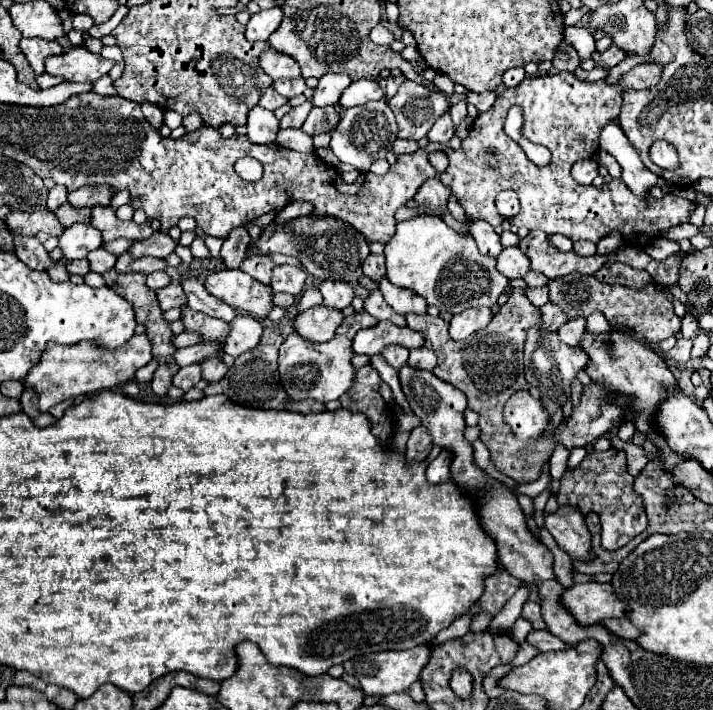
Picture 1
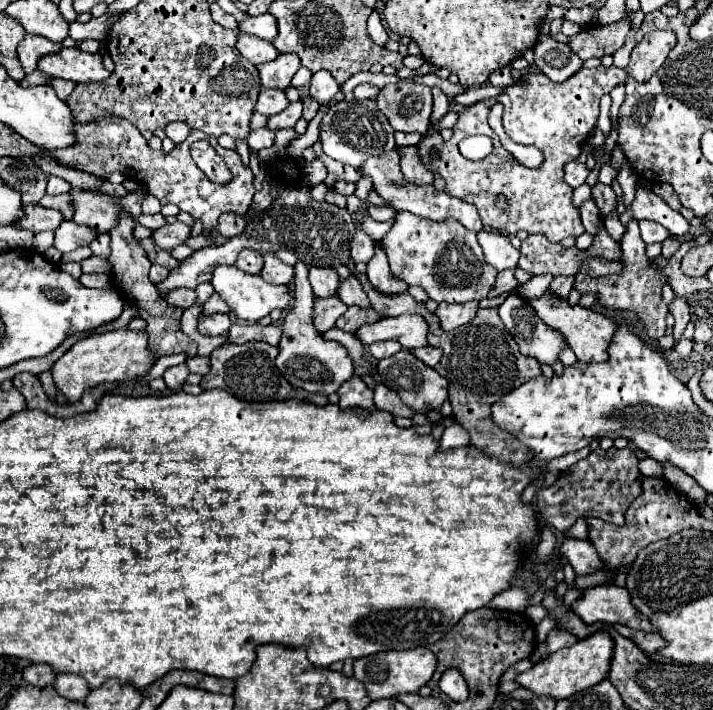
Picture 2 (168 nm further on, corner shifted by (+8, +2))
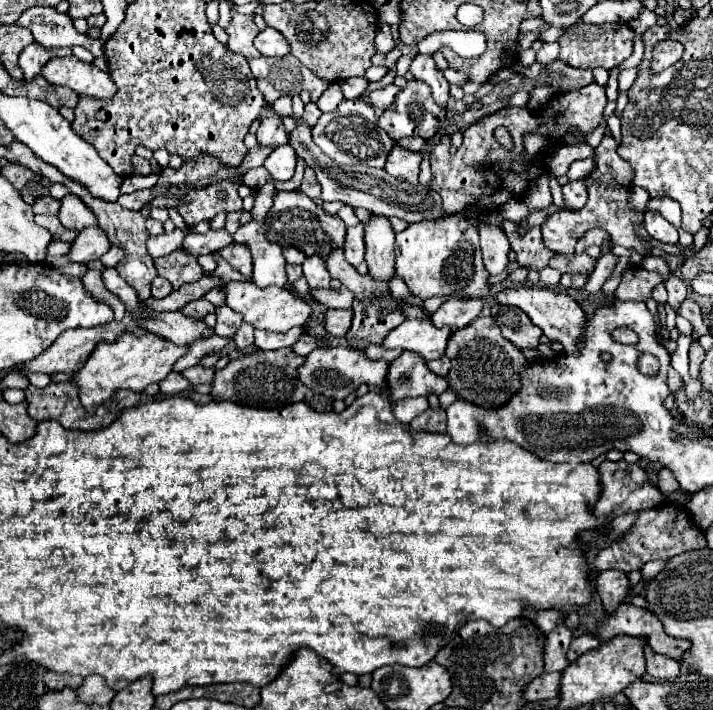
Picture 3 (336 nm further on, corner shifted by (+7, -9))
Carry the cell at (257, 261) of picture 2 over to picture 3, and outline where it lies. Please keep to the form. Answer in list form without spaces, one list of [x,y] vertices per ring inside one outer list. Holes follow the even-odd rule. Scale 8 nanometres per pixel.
[[[232,242],[226,248],[222,248],[220,254],[234,270],[238,270],[246,278],[252,278],[252,254],[246,246]]]

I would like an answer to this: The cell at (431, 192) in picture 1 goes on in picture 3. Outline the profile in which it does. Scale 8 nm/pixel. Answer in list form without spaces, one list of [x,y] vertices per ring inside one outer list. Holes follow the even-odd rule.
[[[394,146],[394,152],[390,152],[384,168],[392,176],[396,176],[398,180],[416,186],[418,184],[418,174],[420,174],[420,162],[422,162],[420,154]]]

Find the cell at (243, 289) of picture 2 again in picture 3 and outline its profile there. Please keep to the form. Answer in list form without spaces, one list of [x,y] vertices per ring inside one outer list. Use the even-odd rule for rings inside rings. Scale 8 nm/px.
[[[252,280],[248,282],[228,282],[226,288],[226,304],[244,316],[246,324],[254,328],[272,330],[272,332],[286,332],[294,326],[304,326],[312,312],[312,304],[298,298],[294,292],[286,288],[258,288]]]

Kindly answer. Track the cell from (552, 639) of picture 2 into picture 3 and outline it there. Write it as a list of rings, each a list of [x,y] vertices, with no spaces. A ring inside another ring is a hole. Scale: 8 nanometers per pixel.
[[[580,634],[580,636],[576,636],[576,638],[572,640],[572,644],[570,644],[568,652],[566,652],[566,658],[568,658],[570,662],[574,662],[580,654],[598,648],[598,644],[600,644],[600,642],[594,640],[594,636],[590,636],[590,634]]]

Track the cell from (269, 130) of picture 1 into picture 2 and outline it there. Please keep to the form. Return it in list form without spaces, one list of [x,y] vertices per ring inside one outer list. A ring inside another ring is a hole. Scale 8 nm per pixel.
[[[265,127],[263,129],[257,129],[257,131],[251,131],[251,135],[247,139],[249,147],[255,149],[255,151],[259,151],[263,147],[271,147],[273,141],[275,141],[275,135],[269,129],[265,129]]]

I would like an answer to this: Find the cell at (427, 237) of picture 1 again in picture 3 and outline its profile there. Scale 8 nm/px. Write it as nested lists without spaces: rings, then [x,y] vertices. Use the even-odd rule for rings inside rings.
[[[464,212],[444,216],[442,220],[424,220],[418,224],[410,224],[404,232],[396,234],[396,274],[406,282],[410,292],[422,300],[434,298],[434,296],[452,296],[462,294],[462,298],[488,298],[490,294],[490,272],[486,272],[480,252],[480,240],[478,230],[470,228]]]

